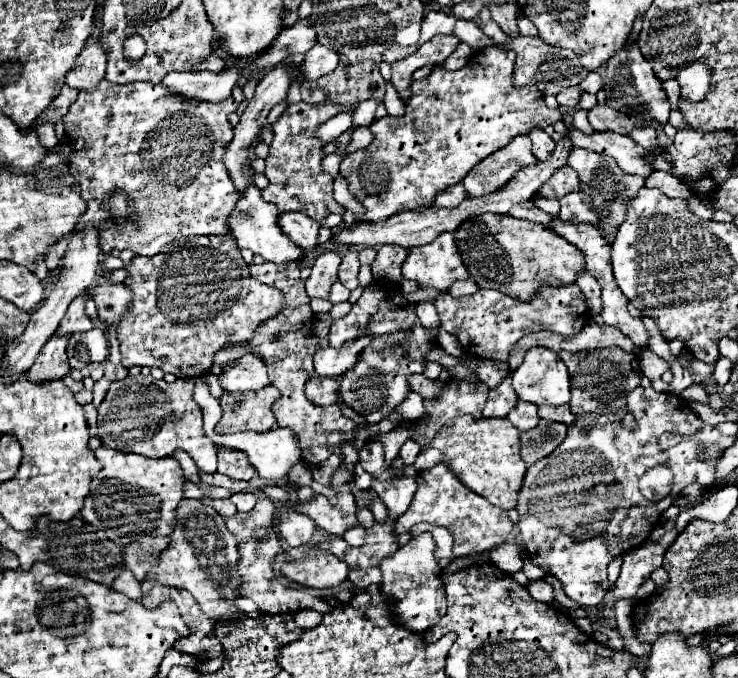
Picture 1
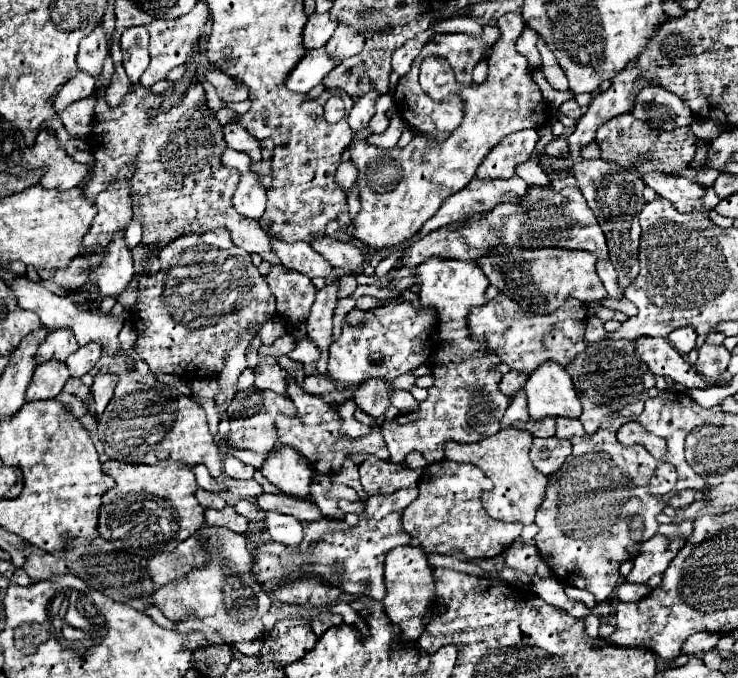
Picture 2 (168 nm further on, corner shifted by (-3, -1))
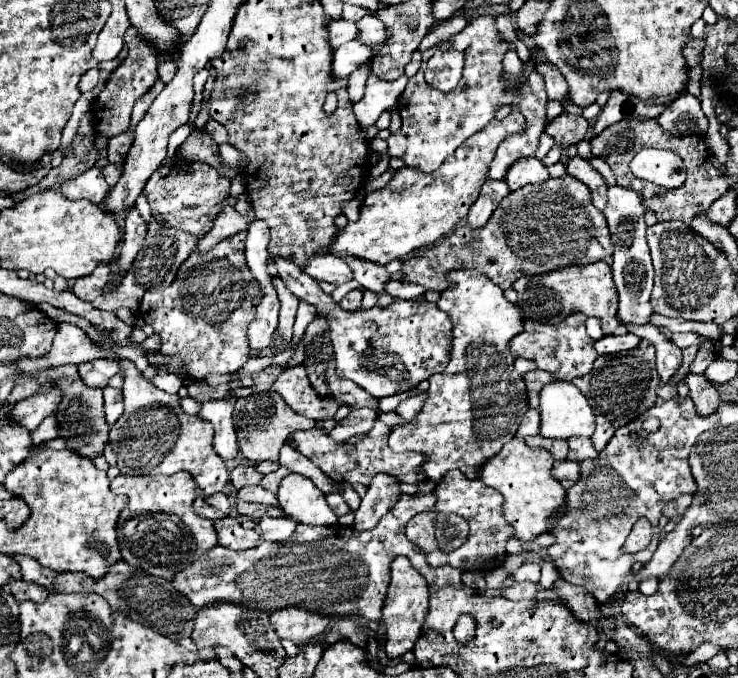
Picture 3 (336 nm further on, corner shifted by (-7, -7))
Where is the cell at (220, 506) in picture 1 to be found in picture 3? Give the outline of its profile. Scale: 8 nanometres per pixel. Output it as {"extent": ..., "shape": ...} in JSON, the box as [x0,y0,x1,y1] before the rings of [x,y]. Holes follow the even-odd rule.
{"extent":[217,519,259,549],"shape":[[[237,519],[221,521],[217,525],[219,545],[225,545],[229,549],[249,549],[259,543],[259,533],[255,529],[245,529]]]}

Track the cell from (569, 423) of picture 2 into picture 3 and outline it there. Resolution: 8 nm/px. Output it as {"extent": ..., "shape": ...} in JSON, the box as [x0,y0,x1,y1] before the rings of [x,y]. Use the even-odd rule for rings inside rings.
{"extent":[567,437,597,461],"shape":[[[569,437],[567,441],[569,441],[567,457],[571,461],[583,461],[583,459],[597,457],[597,449],[593,447],[591,439],[587,439],[587,437]]]}

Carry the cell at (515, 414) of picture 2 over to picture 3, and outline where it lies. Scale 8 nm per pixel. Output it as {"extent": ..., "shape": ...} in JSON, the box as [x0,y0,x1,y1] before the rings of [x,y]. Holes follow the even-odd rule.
{"extent":[517,409,539,437],"shape":[[[529,409],[525,415],[523,415],[523,421],[517,429],[517,437],[527,437],[527,435],[535,435],[539,433],[539,411],[537,409]]]}

